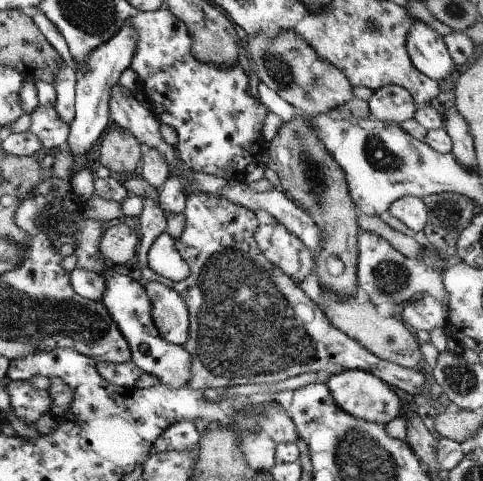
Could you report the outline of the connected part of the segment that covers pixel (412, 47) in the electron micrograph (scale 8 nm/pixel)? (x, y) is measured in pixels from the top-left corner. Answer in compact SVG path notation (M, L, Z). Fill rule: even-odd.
M414 19L407 31L405 49L414 70L435 82L445 79L454 68L442 37L419 20Z

